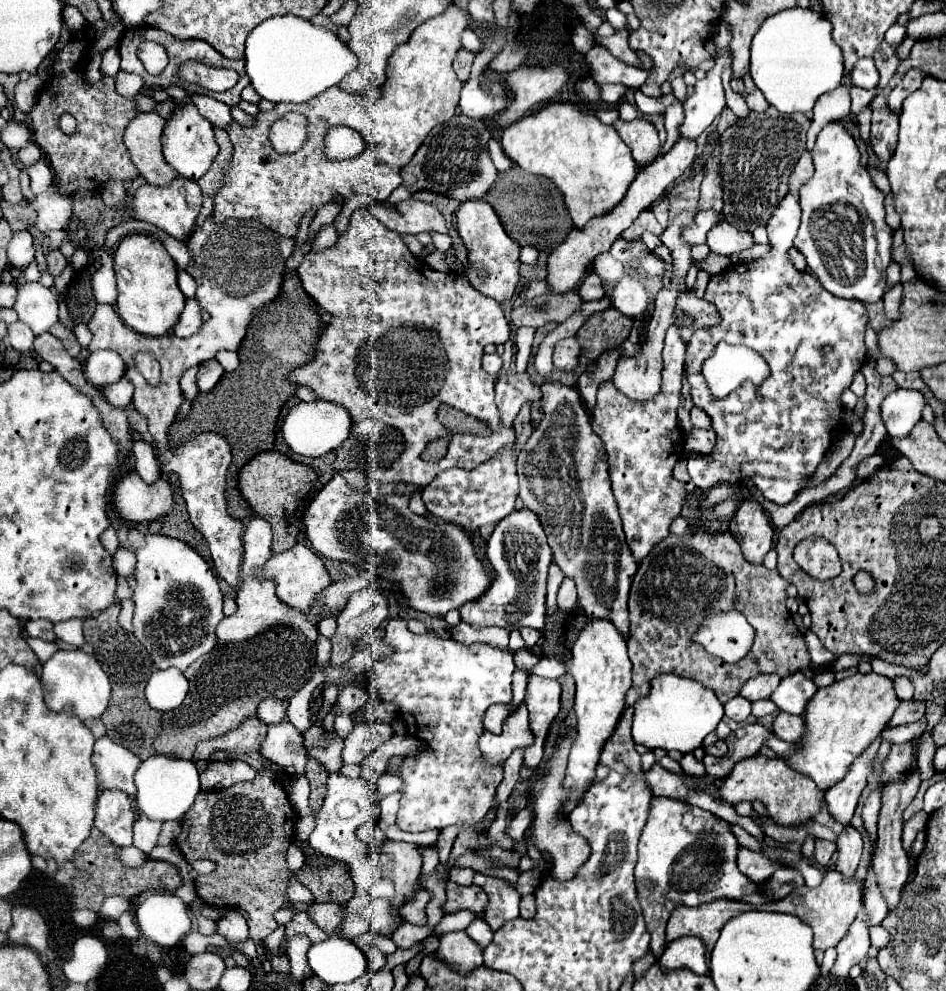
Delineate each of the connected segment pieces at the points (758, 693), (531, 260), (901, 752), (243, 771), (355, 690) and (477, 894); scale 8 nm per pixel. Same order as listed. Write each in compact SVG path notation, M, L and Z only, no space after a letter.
M757 675L755 679L749 679L747 685L741 689L739 695L747 697L749 701L757 701L757 699L769 699L771 693L777 689L779 685L779 677L777 675Z
M521 247L521 255L519 255L519 261L527 267L535 267L537 265L537 259L539 259L539 251L533 249L533 247Z
M903 743L903 745L891 745L891 753L887 757L887 761L883 763L883 769L887 775L881 777L881 787L883 783L887 783L889 779L901 779L905 771L909 771L913 763L913 753L911 753L911 747L909 743Z
M238 759L231 760L229 763L215 761L215 763L209 763L209 769L205 773L201 773L201 789L203 791L225 789L235 783L253 781L255 775L257 775L257 771L253 767L249 767L245 761Z
M347 685L339 691L337 703L335 703L335 713L353 713L359 707L363 707L367 703L371 695L371 689L367 685Z
M449 881L447 883L447 903L445 903L445 913L455 913L459 909L467 909L474 913L480 914L489 897L479 885L459 885Z

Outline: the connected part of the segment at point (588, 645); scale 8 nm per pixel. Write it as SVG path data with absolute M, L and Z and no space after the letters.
M591 619L579 639L571 649L571 659L563 664L556 659L544 657L541 665L537 665L535 675L541 677L561 677L571 673L577 685L575 695L575 713L577 713L577 741L573 743L565 787L571 787L573 793L565 803L563 811L571 813L571 809L583 799L583 793L591 785L595 777L595 767L599 763L601 745L613 733L613 725L617 725L617 717L621 717L621 709L625 705L625 693L631 683L631 661L627 657L627 639L625 635L609 621L609 619Z

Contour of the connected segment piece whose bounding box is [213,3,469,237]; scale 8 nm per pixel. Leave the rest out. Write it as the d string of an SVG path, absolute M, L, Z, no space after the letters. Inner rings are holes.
M455 3L441 15L421 23L411 33L409 41L399 45L389 57L381 99L373 103L333 87L305 105L275 105L273 111L259 111L253 129L243 129L233 121L227 131L233 143L233 163L227 173L227 185L223 185L215 197L215 219L255 219L285 237L295 237L301 217L309 209L319 209L321 205L335 201L335 197L347 199L353 193L369 193L373 201L385 201L401 183L399 169L411 161L415 149L425 141L429 131L455 115L463 83L453 71L453 59L461 49L461 33L467 25L469 13ZM289 111L307 117L309 133L305 147L297 153L283 155L269 143L269 129ZM335 125L359 131L367 147L347 161L327 159L323 153L323 135Z

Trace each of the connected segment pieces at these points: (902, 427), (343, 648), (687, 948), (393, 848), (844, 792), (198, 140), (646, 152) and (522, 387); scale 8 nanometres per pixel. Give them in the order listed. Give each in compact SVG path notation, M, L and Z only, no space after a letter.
M897 389L881 403L881 417L891 437L905 437L919 421L927 397L917 389Z
M374 581L369 588L351 595L347 607L337 617L337 633L331 637L331 663L347 663L359 635L374 631L388 619L390 591Z
M681 937L673 943L667 945L659 959L661 967L665 969L695 969L697 975L707 975L709 965L707 965L707 949L701 937Z
M387 839L381 845L381 877L391 879L397 889L397 897L391 901L395 907L401 903L405 895L413 893L413 885L417 873L421 871L423 863L423 849L437 847L437 845L415 845L407 841L391 841Z
M881 736L877 737L871 747L849 767L847 775L825 793L827 809L833 815L833 819L837 819L839 823L847 825L851 821L855 807L859 803L861 791L867 787L867 777L873 773L875 755L881 741Z
M193 103L181 105L173 117L167 121L165 131L163 131L163 155L167 159L167 163L185 179L193 179L199 181L211 167L213 157L217 153L217 143L215 143L215 135L213 135L213 127L209 125L209 121L205 121L205 117L199 115L197 107Z
M617 119L613 127L619 131L621 139L631 147L633 159L641 165L647 167L661 155L661 143L657 129L645 121L645 119L633 119L633 121L621 121Z
M527 373L505 375L499 379L495 389L497 389L495 401L497 401L503 427L513 425L513 419L525 401L537 401L541 397L539 387L533 385L533 379Z

